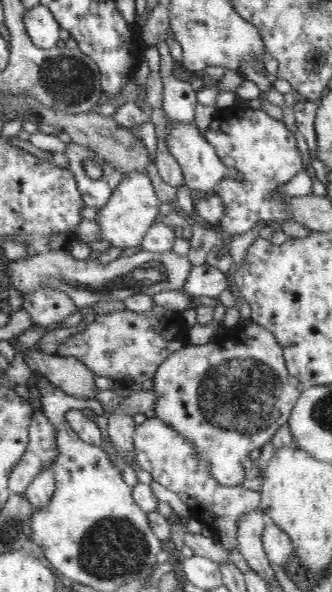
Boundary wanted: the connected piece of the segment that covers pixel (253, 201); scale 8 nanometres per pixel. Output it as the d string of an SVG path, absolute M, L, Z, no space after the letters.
M238 106L220 109L213 116L213 120L204 134L206 139L216 148L221 162L227 167L234 167L244 174L243 181L236 181L223 177L218 182L217 191L224 200L224 212L217 222L216 229L231 238L253 230L256 226L270 227L271 222L286 223L294 218L293 198L286 192L286 184L299 172L304 170L295 134L285 126L283 121L276 122L265 111L258 111L250 107Z

